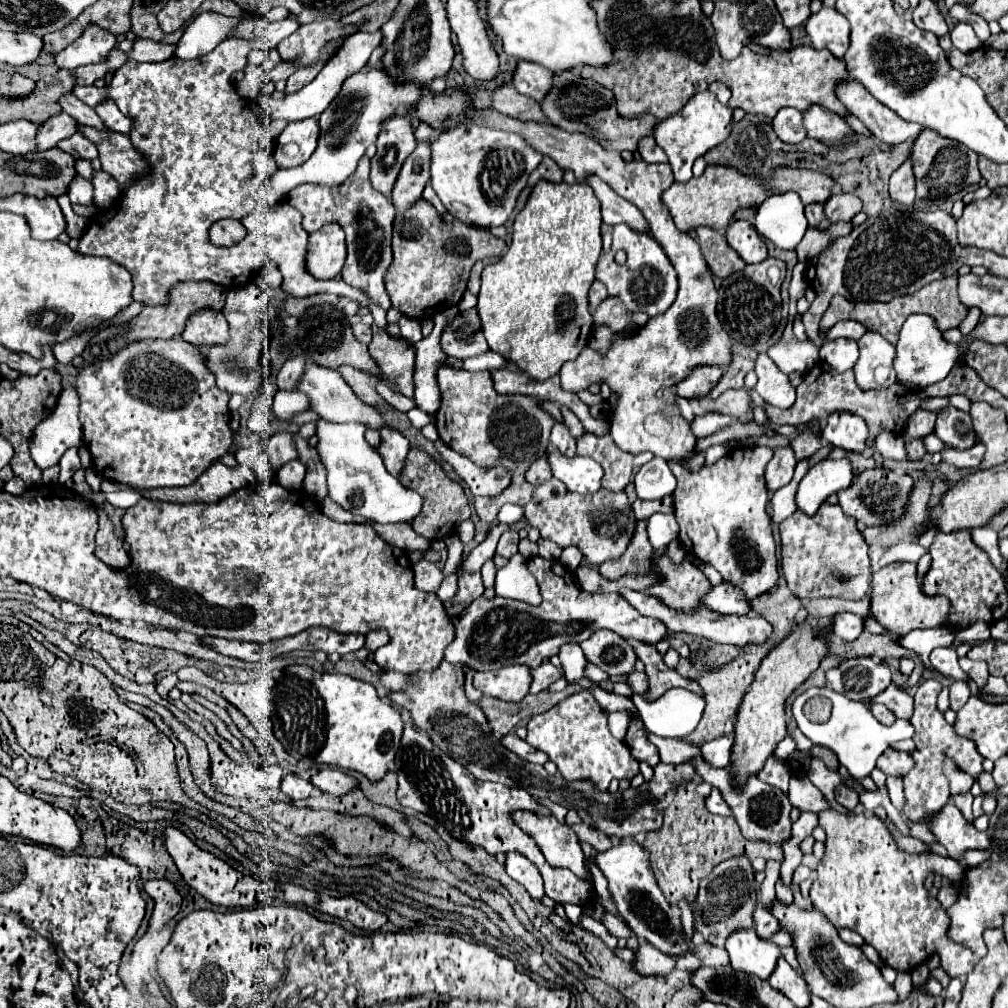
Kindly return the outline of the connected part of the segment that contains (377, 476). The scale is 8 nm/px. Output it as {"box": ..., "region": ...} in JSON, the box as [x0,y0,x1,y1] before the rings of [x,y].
{"box":[317,420,422,524],"region":[[[326,420],[317,421],[318,452],[328,470],[328,496],[344,510],[364,516],[372,522],[410,524],[422,512],[422,496],[400,484],[398,478],[386,472],[378,452],[364,440],[364,424],[336,424]]]}

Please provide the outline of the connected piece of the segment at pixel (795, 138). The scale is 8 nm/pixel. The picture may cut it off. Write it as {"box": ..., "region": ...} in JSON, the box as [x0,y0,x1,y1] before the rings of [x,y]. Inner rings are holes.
{"box":[772,108,808,144],"region":[[[782,108],[778,116],[772,120],[776,136],[786,144],[800,144],[808,134],[802,124],[802,112],[796,108]]]}

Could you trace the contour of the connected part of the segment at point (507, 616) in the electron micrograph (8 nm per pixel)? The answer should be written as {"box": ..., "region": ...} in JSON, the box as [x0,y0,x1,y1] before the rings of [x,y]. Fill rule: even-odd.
{"box":[444,556,668,672],"region":[[[536,556],[528,560],[528,570],[538,580],[544,598],[542,604],[530,606],[508,598],[480,596],[466,608],[466,612],[452,618],[454,640],[444,650],[444,658],[450,664],[462,664],[476,672],[498,670],[500,666],[512,664],[536,668],[544,658],[556,656],[562,644],[582,642],[600,628],[610,628],[626,640],[646,640],[646,644],[660,642],[668,632],[662,622],[640,616],[640,612],[626,604],[618,594],[588,594],[580,590],[574,584],[574,574],[558,560]]]}

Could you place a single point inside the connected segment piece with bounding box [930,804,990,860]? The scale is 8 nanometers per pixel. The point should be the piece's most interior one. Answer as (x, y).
(953, 831)

